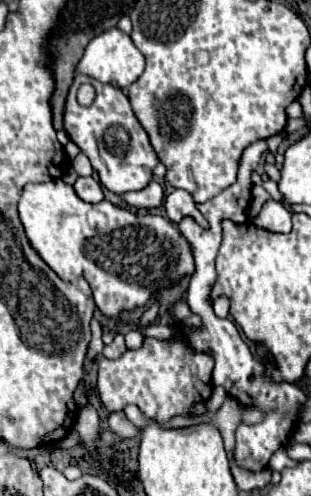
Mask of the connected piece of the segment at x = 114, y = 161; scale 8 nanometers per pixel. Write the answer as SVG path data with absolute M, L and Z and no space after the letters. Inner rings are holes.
M75 75L73 85L67 93L65 113L63 113L63 129L71 137L71 141L89 157L93 169L99 175L99 181L115 195L123 195L129 191L145 189L153 179L153 169L159 163L159 157L145 133L143 125L137 121L129 99L121 93L119 87L97 83L97 79L89 79L87 75ZM89 83L95 87L95 99L89 107L79 105L77 89Z

